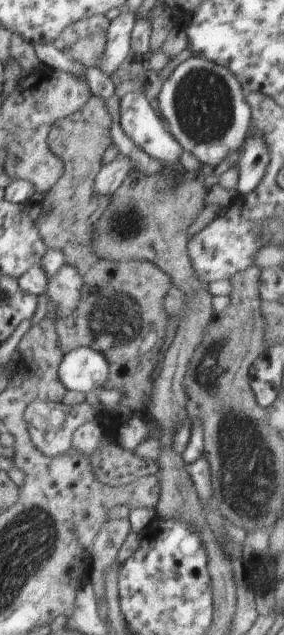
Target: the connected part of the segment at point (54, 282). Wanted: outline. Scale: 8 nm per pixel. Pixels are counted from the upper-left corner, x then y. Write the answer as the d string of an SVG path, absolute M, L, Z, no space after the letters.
M65 262L62 268L47 280L44 292L48 296L45 318L54 321L54 324L62 319L68 318L73 313L72 310L81 301L82 286L84 286L84 278L79 273L79 270L74 265Z

